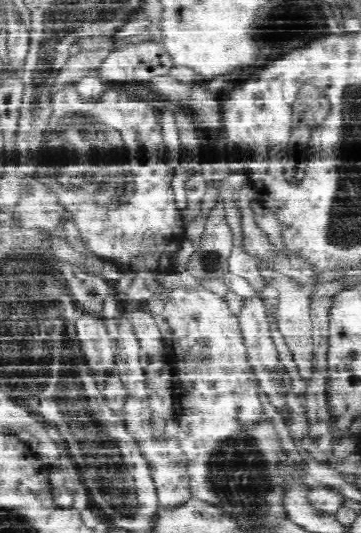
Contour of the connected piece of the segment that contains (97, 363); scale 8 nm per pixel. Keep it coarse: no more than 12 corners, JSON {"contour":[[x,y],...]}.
{"contour":[[84,310],[77,333],[93,371],[113,369],[103,316]]}

